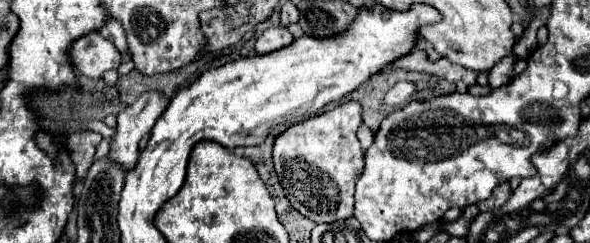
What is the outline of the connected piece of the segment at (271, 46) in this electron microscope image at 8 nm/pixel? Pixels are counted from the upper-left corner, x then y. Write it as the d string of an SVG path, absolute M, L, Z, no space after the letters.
M268 27L258 39L256 39L256 53L258 55L266 55L266 53L272 53L276 49L282 49L286 45L292 43L292 35L286 27Z

